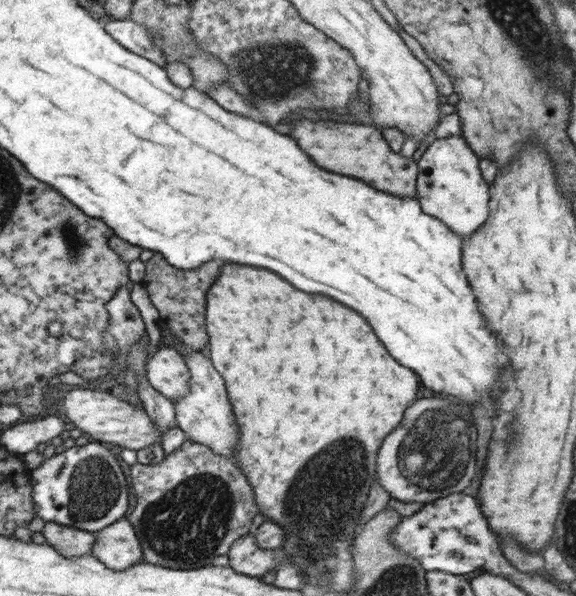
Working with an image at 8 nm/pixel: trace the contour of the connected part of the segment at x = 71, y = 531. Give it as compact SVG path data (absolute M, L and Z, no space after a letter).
M45 522L42 534L49 545L53 545L59 552L64 552L68 558L92 555L94 551L95 533L68 527L57 522Z

